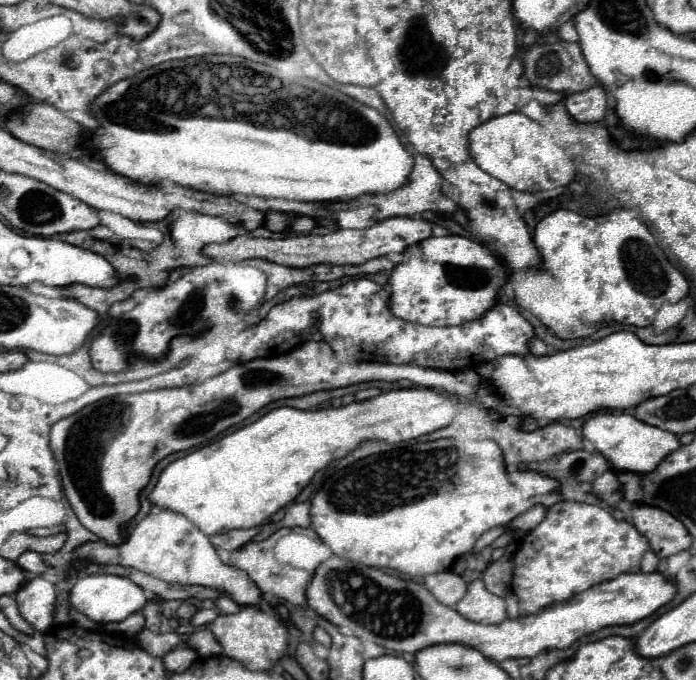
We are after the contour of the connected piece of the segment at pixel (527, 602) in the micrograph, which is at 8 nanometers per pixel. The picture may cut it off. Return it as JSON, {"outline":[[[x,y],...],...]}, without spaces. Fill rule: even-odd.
{"outline":[[[560,501],[546,511],[544,521],[536,529],[522,537],[514,557],[512,591],[516,593],[518,589],[520,613],[532,615],[620,573],[638,573],[640,559],[648,549],[648,539],[632,523],[614,519],[610,511],[598,505]]]}

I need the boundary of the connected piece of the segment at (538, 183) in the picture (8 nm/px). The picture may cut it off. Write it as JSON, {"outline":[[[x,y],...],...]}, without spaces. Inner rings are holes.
{"outline":[[[518,111],[484,121],[470,131],[468,139],[470,155],[476,165],[512,189],[534,193],[540,189],[554,189],[558,185],[566,185],[574,177],[574,163],[566,155],[566,151],[560,149],[560,143],[544,139],[542,125]]]}

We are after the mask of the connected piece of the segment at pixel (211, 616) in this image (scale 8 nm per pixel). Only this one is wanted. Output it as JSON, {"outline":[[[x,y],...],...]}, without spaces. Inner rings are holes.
{"outline":[[[204,609],[199,610],[192,618],[191,624],[194,627],[202,627],[213,622],[216,617],[218,617],[218,613],[215,609]]]}

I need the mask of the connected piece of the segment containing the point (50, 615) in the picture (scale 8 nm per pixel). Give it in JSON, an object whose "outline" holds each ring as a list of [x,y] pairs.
{"outline":[[[34,577],[20,587],[16,603],[22,617],[34,627],[34,631],[46,633],[54,621],[56,587],[44,577]]]}

